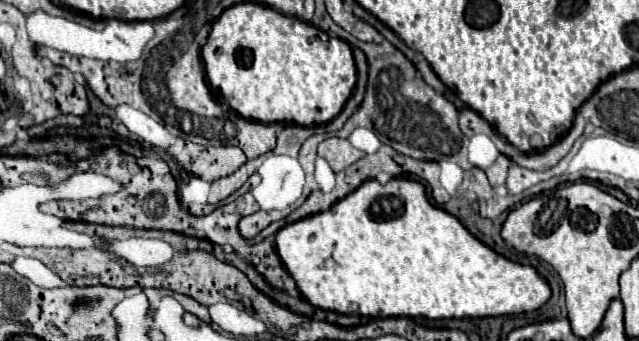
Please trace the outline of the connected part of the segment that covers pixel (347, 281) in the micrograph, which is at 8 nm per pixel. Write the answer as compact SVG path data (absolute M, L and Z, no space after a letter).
M393 177L385 185L381 185L377 179L369 179L363 185L359 185L353 193L349 193L345 199L337 201L323 213L315 213L311 217L303 217L303 221L295 221L279 229L277 233L277 243L275 249L289 271L289 275L295 279L297 289L301 295L315 307L321 309L331 309L337 313L361 313L367 317L427 317L427 319L463 319L463 317L497 317L497 315L509 315L509 313L527 313L533 309L539 309L549 297L551 297L551 287L549 283L537 273L535 267L531 265L521 265L515 261L509 261L507 257L495 253L491 247L481 243L477 237L473 237L467 227L451 213L445 209L433 205L427 197L425 185L407 179L407 177Z

